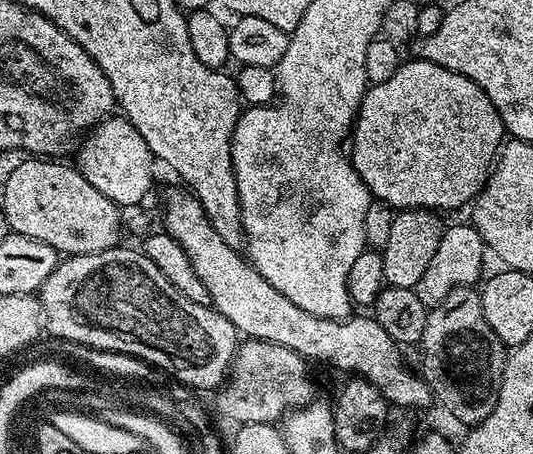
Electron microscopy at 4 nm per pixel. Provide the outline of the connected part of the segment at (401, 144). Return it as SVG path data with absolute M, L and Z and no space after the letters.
M417 57L411 60L403 62L388 81L373 84L367 90L354 121L348 154L377 202L398 211L425 207L428 211L447 213L478 198L504 143L502 118L490 98L468 77L432 65L432 61Z

